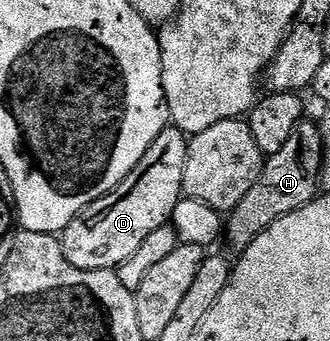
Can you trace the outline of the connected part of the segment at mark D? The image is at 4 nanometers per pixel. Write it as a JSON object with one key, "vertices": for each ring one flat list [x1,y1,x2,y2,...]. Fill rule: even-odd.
{"vertices":[[164,128,150,150,146,150,142,162,113,192,95,200,65,226,62,243,70,266,87,272,119,269,158,226,171,221,174,206,184,196,188,141,189,137,179,128]]}

